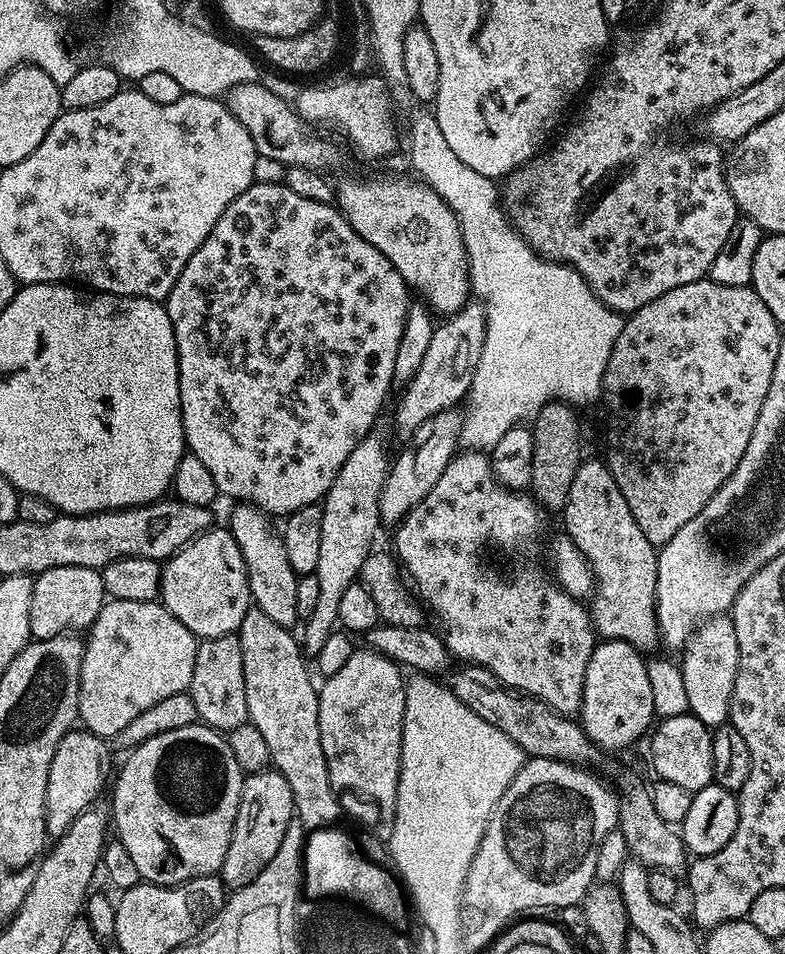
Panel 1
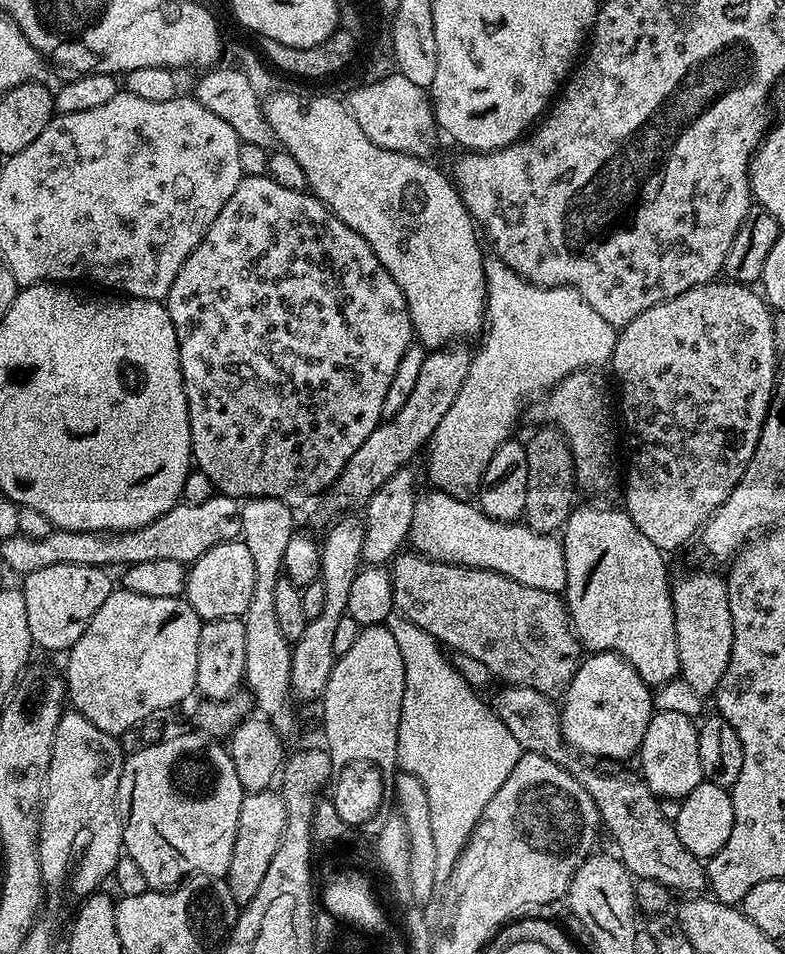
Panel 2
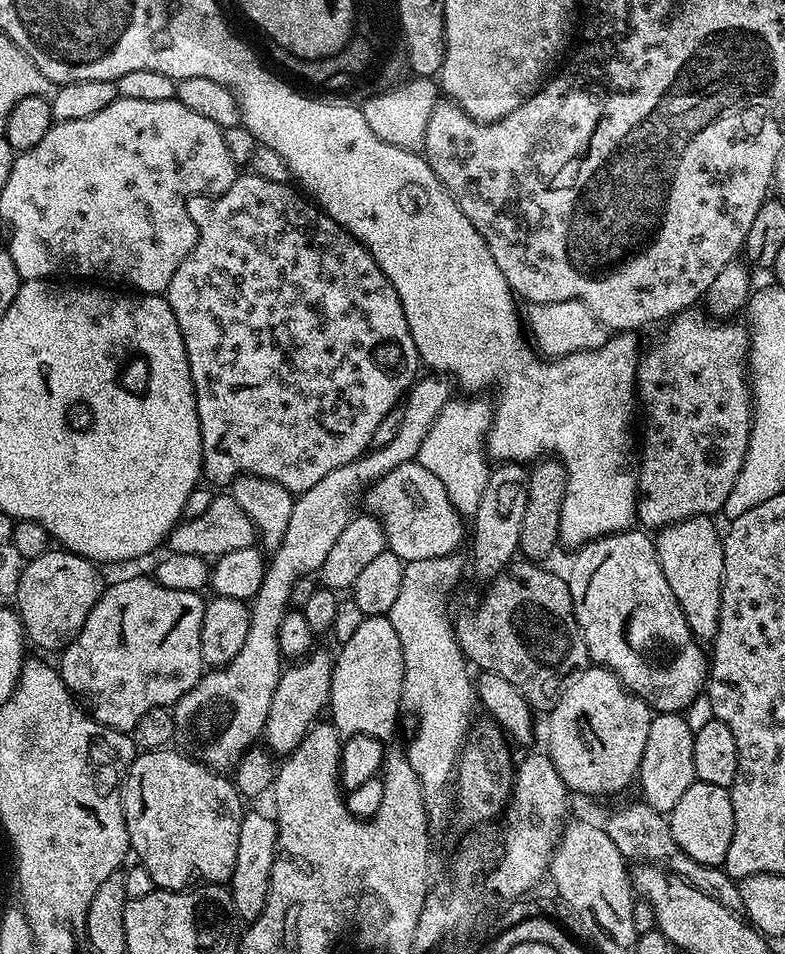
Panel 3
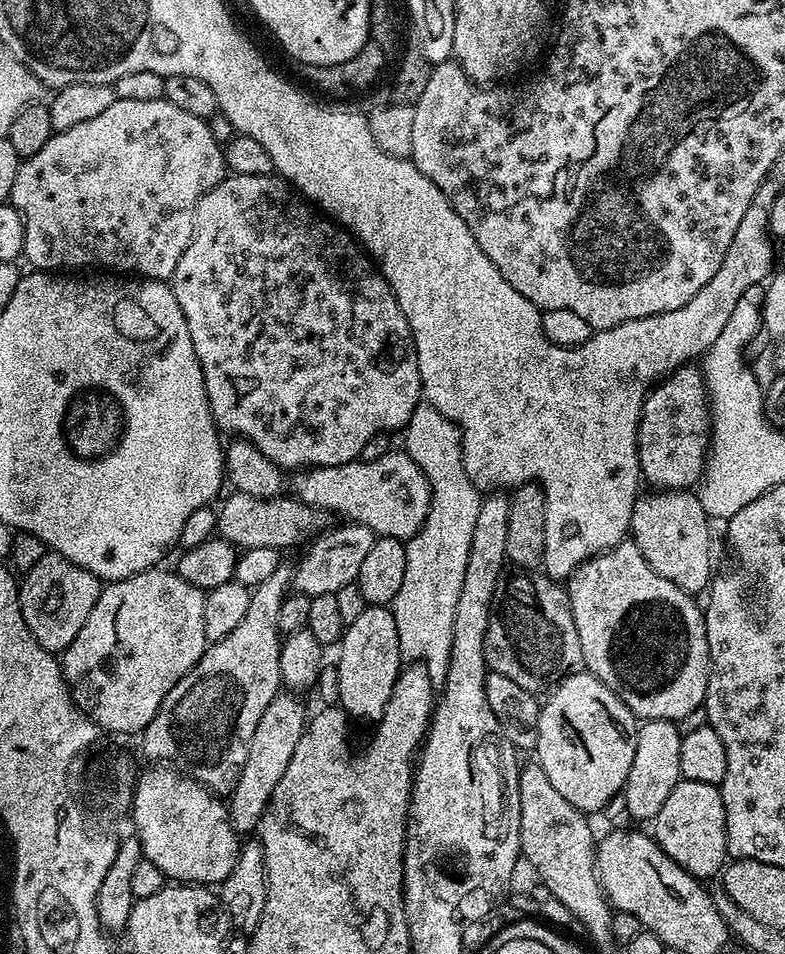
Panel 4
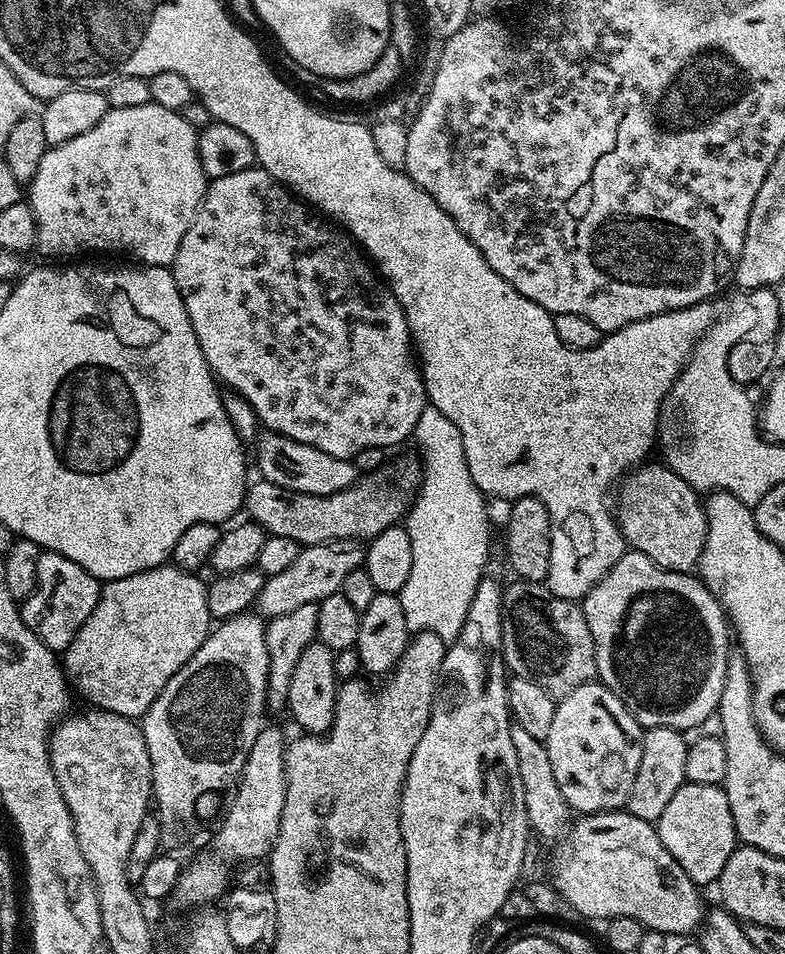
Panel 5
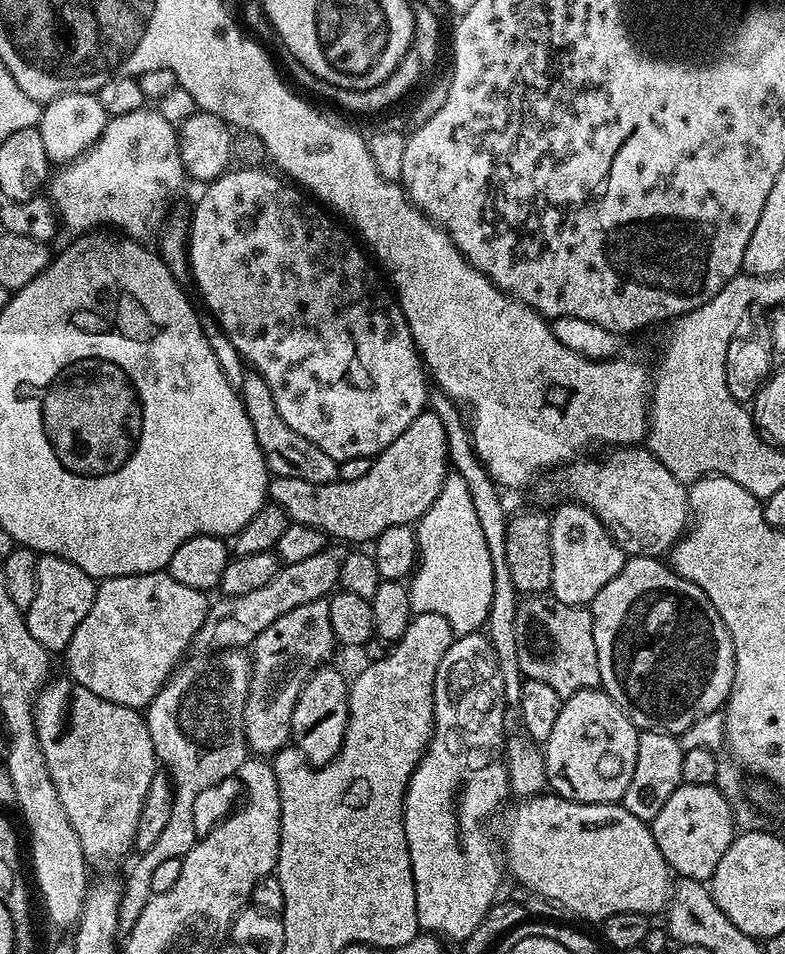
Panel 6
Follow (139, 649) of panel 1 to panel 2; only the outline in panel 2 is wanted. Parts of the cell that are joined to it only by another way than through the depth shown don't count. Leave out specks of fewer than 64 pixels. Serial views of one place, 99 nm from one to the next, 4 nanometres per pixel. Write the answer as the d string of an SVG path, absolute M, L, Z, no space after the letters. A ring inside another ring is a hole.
M113 590L98 606L98 614L90 618L86 634L68 649L68 669L62 675L66 685L66 696L71 707L81 712L98 730L120 738L123 732L143 722L155 712L164 712L180 704L188 695L196 692L198 678L198 634L201 618L189 606L187 599L150 598L150 594L138 594L127 590Z

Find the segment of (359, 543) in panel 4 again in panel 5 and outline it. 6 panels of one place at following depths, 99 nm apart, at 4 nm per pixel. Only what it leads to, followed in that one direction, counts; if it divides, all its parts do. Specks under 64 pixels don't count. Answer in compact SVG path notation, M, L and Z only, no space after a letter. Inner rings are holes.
M324 540L320 544L301 547L298 558L294 558L292 565L286 566L282 574L274 574L265 579L255 602L259 615L271 618L290 614L290 610L298 610L298 606L319 604L330 594L340 590L350 570L363 565L365 551L365 545L359 540Z

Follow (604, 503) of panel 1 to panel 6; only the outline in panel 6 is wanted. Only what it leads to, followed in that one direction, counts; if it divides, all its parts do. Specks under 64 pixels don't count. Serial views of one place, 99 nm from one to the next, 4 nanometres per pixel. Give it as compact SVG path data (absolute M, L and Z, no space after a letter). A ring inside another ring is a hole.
M628 556L622 570L592 598L590 607L594 646L598 646L600 688L632 719L637 729L679 734L694 726L698 718L706 718L706 714L719 712L727 705L736 673L730 634L702 589L673 572L663 559Z

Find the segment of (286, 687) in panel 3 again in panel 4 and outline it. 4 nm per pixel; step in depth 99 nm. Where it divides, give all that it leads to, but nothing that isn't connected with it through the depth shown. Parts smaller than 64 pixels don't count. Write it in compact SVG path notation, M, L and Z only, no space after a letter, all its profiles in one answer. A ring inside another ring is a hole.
M281 691L266 706L262 719L254 730L254 738L250 738L250 754L246 754L246 762L235 788L230 793L230 811L232 824L237 833L252 832L261 827L267 813L272 795L282 782L282 774L286 774L286 766L290 766L290 758L294 758L294 750L310 723L310 712L304 709L299 695L291 691Z

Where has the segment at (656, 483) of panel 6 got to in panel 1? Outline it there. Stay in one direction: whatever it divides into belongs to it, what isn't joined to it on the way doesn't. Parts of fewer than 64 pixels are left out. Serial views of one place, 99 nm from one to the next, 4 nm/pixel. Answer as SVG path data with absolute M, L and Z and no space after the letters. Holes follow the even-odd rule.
M721 614L705 620L684 645L682 655L678 665L686 686L688 712L710 730L729 723L730 698L738 674L738 634L734 634L731 615Z

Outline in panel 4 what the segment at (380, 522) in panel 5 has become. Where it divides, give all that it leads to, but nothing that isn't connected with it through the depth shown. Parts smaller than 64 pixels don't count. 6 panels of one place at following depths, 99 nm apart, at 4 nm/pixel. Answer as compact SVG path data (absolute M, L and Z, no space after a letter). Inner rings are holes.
M229 491L229 496L223 497L224 505L219 505L216 514L216 532L219 539L229 540L231 544L236 545L237 549L253 548L254 546L270 546L271 548L279 548L287 550L295 544L311 541L317 534L323 533L329 527L329 513L321 511L319 508L312 508L309 504L303 504L300 500L293 498L288 494L273 496L271 500L259 500L250 494L242 494L241 492Z

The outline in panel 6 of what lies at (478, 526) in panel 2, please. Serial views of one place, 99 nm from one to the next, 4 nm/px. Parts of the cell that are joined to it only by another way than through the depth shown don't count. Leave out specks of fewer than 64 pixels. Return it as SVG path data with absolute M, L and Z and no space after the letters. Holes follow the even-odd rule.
M251 370L245 371L240 400L250 418L250 426L254 426L254 438L258 438L258 446L272 476L302 478L302 482L315 484L329 484L337 479L338 462L330 458L330 454L318 450L314 442L302 438L302 434L290 430L290 426L282 422L282 414L278 414L278 406L274 406L274 396L270 394L270 386L266 386L264 377Z

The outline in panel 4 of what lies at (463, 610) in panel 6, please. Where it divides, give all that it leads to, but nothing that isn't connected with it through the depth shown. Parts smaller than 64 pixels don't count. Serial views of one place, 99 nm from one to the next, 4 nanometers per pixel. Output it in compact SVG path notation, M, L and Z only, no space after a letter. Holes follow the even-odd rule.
M421 402L410 414L403 429L403 451L414 458L416 465L424 472L432 488L432 505L424 528L406 544L406 575L402 578L402 590L391 602L394 622L398 626L400 655L412 662L419 662L428 669L433 678L444 678L448 674L448 664L452 658L452 639L454 638L458 596L462 594L462 582L466 578L466 564L470 558L474 524L478 522L478 510L482 503L481 489L472 483L464 469L464 437L459 426L446 418L436 408Z

